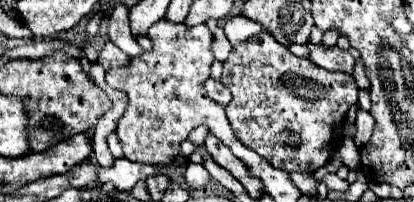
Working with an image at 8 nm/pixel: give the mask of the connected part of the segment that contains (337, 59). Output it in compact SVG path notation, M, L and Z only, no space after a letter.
M306 44L310 48L310 60L330 72L344 72L344 74L352 74L356 60L350 56L350 52L340 50L338 46L334 48L326 48L322 44Z

